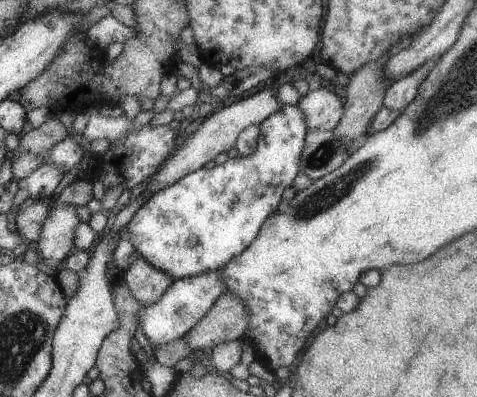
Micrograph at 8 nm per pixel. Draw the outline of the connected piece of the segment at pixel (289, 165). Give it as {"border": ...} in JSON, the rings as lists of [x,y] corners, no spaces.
{"border":[[[298,104],[285,105],[260,124],[258,145],[252,155],[239,155],[222,165],[216,164],[212,169],[201,167],[164,187],[162,191],[156,191],[126,225],[130,241],[137,252],[135,256],[144,257],[152,267],[168,273],[175,280],[224,267],[256,239],[262,223],[280,205],[284,189],[292,186],[294,177],[301,171],[302,147],[308,130],[304,113]]]}

